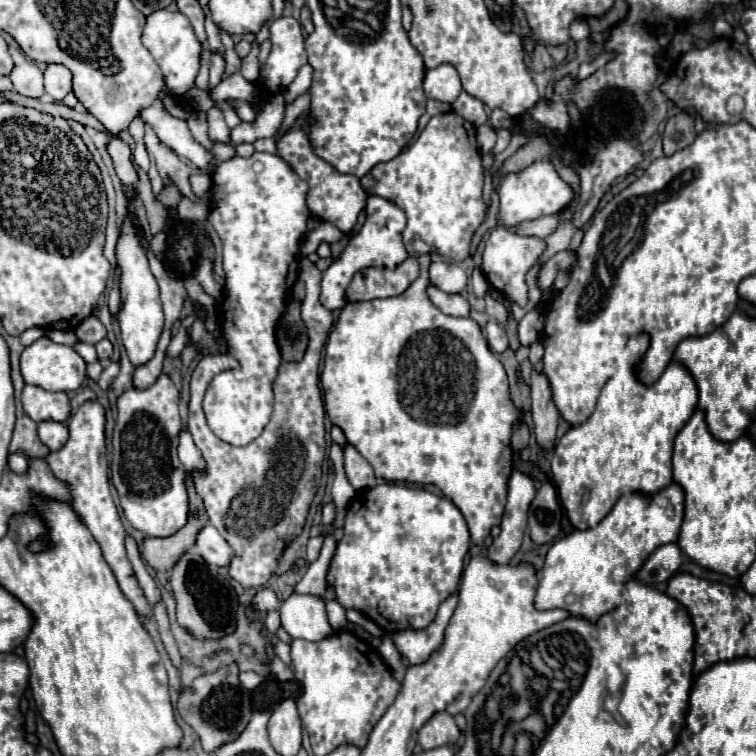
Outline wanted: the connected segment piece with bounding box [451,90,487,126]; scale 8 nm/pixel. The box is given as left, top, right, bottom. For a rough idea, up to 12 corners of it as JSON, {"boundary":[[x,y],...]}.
{"boundary":[[465,94],[451,104],[453,112],[475,126],[487,122],[483,102]]}

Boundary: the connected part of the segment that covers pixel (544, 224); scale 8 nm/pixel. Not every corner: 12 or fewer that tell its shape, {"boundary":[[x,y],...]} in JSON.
{"boundary":[[557,215],[527,221],[518,234],[545,238],[559,225]]}

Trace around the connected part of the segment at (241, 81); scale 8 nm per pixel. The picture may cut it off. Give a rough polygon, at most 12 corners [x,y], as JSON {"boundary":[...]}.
{"boundary":[[239,72],[211,90],[215,102],[253,100],[255,88]]}

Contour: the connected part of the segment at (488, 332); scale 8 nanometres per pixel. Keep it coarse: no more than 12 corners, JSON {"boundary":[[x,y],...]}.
{"boundary":[[487,322],[485,336],[495,354],[507,350],[507,334],[497,322]]}

